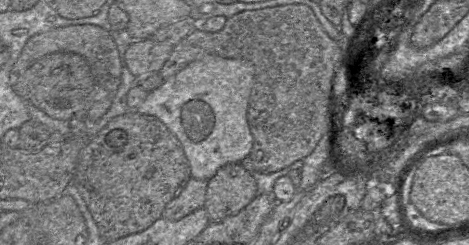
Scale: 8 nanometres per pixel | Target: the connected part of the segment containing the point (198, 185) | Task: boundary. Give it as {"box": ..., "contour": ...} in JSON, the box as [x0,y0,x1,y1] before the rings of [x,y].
{"box":[162,178,207,221],"contour":[[[189,178],[185,187],[165,207],[162,217],[176,221],[204,207],[207,185],[206,180]]]}

